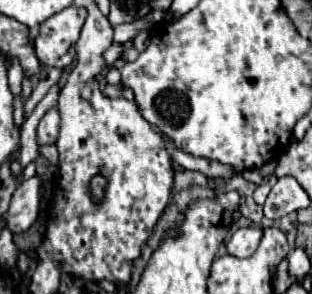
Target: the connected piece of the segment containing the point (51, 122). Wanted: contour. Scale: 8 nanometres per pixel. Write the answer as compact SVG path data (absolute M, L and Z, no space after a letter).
M52 107L46 111L46 115L38 123L38 143L56 143L58 125L60 125L58 107Z

